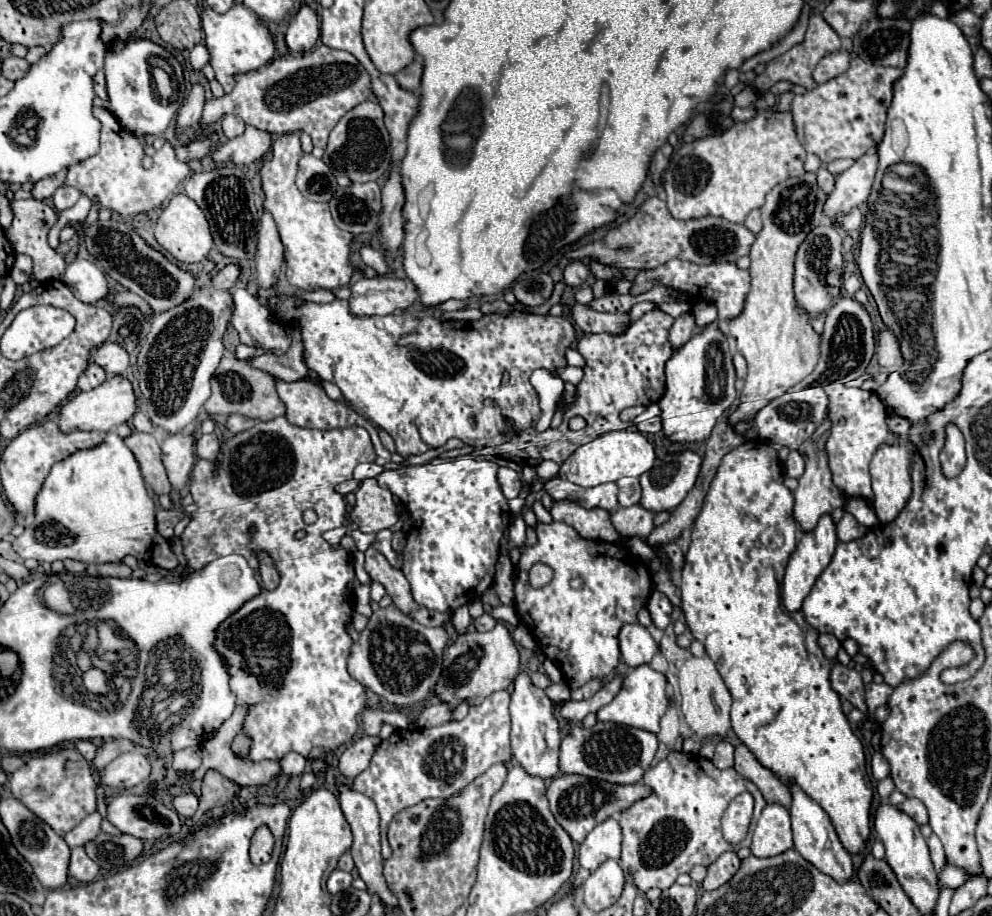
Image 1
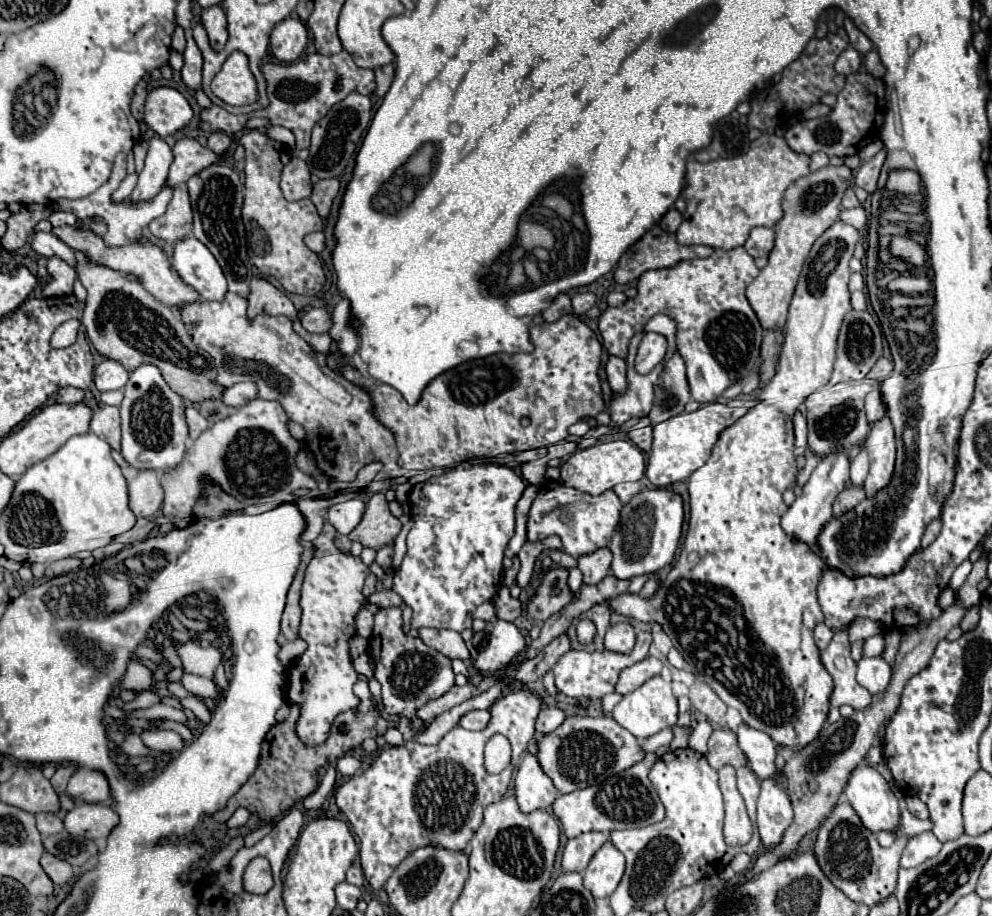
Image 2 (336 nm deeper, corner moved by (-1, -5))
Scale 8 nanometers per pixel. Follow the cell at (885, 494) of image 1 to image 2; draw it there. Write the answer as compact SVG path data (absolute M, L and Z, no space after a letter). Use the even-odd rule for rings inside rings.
M887 416L877 420L871 426L865 448L869 452L871 466L869 466L869 476L863 484L863 488L867 492L867 498L873 498L879 490L883 490L889 484L889 480L893 476L893 468L895 468L895 450L897 448L895 448L893 426Z

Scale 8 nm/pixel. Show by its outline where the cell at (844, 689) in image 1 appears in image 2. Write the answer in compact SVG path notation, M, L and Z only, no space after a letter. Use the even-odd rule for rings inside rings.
M847 630L835 632L831 644L821 652L821 662L835 682L835 688L831 694L831 706L849 704L855 710L863 710L871 704L871 694L855 680L857 664L851 660L851 654L849 654Z

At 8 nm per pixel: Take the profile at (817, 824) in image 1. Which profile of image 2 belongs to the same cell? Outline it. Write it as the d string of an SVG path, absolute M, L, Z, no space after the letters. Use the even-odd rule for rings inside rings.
M741 724L737 730L737 738L739 738L739 746L745 752L751 770L761 778L761 780L769 780L769 778L781 778L781 772L775 766L775 758L777 758L777 748L775 742L771 740L769 734L761 732L761 730L751 730L749 726Z

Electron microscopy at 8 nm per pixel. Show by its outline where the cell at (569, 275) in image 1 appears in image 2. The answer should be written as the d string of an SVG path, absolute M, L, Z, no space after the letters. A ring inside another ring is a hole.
M579 292L573 298L573 314L585 314L593 304L595 304L595 294L593 292Z

